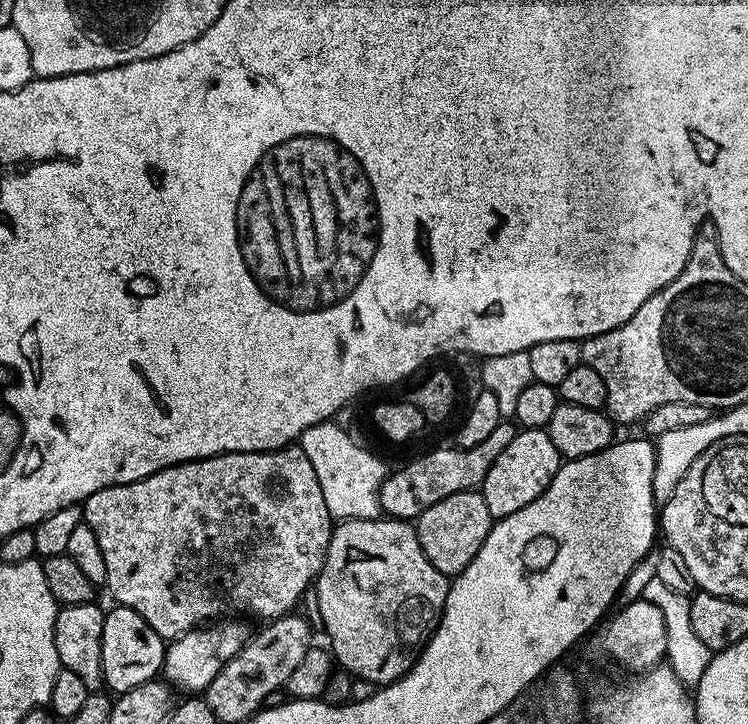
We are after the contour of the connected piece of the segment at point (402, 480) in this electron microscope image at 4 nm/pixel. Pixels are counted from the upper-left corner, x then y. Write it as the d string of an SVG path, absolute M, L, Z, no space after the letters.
M502 422L494 426L494 431L484 441L478 442L478 446L436 448L433 452L428 452L425 456L402 465L397 472L389 471L380 487L381 513L394 520L412 522L426 510L430 510L434 502L442 502L442 498L450 498L450 494L479 489L483 485L490 466L494 466L498 454L502 454L502 450L510 446L517 431L515 423Z

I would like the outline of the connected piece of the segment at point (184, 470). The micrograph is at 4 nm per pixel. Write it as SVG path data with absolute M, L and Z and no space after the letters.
M289 446L289 447L287 447L287 448L276 448L276 449L274 449L274 450L273 450L273 452L223 452L223 454L222 454L222 455L220 455L220 456L208 456L208 457L207 457L207 458L205 458L205 460L188 460L188 461L187 461L187 462L185 462L185 463L184 463L184 464L175 464L175 465L174 465L174 466L170 466L170 467L169 467L169 468L163 468L163 469L162 469L162 470L158 470L158 471L157 471L157 472L155 472L155 473L154 473L154 474L150 474L150 475L149 475L149 476L147 476L147 477L146 477L146 478L142 478L142 479L141 479L141 480L135 480L135 481L134 481L134 482L130 482L130 483L129 483L129 484L115 484L115 485L114 485L114 486L110 486L110 487L109 487L109 488L103 488L103 489L102 489L102 490L98 490L98 491L97 491L97 492L95 492L95 493L94 493L94 494L90 494L90 495L89 495L89 496L88 496L88 499L87 499L87 500L85 500L85 501L83 501L83 504L82 504L82 520L83 520L83 523L86 523L86 524L88 524L88 525L89 525L89 526L90 526L90 530L94 530L94 538L98 538L98 547L100 547L100 549L102 549L102 558L103 558L103 560L104 560L104 561L105 561L105 562L106 562L106 578L105 578L105 579L104 579L104 584L105 584L105 585L106 585L106 589L107 589L107 588L108 588L108 592L109 592L109 594L110 594L110 595L112 595L112 596L113 596L113 598L114 598L114 599L116 599L116 601L115 601L115 603L116 603L116 604L117 604L117 605L119 605L119 607L122 607L122 608L133 608L133 610L135 610L135 612L136 612L136 613L138 613L138 614L139 614L139 616L141 616L141 617L142 617L142 618L143 618L143 619L144 619L144 621L145 621L145 622L147 622L147 623L148 623L148 625L149 625L149 626L150 626L150 627L152 627L152 629L153 629L153 630L154 630L154 631L156 631L156 632L157 632L157 633L158 633L158 635L159 635L159 636L160 636L160 637L162 637L162 638L163 638L163 640L164 640L164 641L166 641L166 642L171 642L171 641L173 641L173 640L178 640L178 639L180 639L180 637L182 637L182 636L185 636L185 634L186 634L186 633L187 633L187 632L194 632L194 631L197 631L197 628L198 628L198 626L204 626L204 625L207 625L207 624L208 624L208 623L209 623L209 622L212 622L212 621L208 621L208 622L207 622L207 620L212 620L212 619L214 619L214 618L215 618L215 616L216 616L216 615L220 615L220 616L228 616L228 615L230 615L230 614L231 614L231 612L249 612L249 614L250 614L250 615L252 615L252 616L261 616L261 618L262 618L262 619L261 619L261 621L264 621L264 622L267 622L267 621L269 621L269 620L271 620L271 619L273 619L273 618L275 618L275 617L277 617L277 616L282 616L282 615L285 615L285 614L288 614L288 613L291 613L291 612L292 612L292 611L293 611L293 609L295 609L295 608L292 608L292 607L294 607L294 606L295 606L295 604L296 604L296 603L298 603L298 602L299 602L299 600L300 600L300 599L302 599L302 598L303 598L303 596L304 596L304 591L306 591L306 590L307 590L307 588L308 588L308 591L309 591L309 589L311 589L311 588L312 588L312 587L313 587L313 584L314 584L314 581L315 581L315 579L316 579L316 577L317 577L317 576L319 576L319 575L320 575L320 571L321 571L321 570L322 570L322 566L323 566L323 565L324 565L324 555L325 555L325 554L326 554L326 550L327 550L327 549L328 549L328 543L329 543L329 542L330 542L330 538L331 538L331 537L332 537L332 530L333 530L333 527L334 527L334 521L333 521L333 519L332 519L332 515L331 515L331 514L330 514L330 510L326 510L326 498L322 498L322 486L318 486L318 474L314 474L314 466L310 466L310 458L306 458L306 454L305 454L305 453L304 453L304 451L302 451L302 449L301 449L301 448L300 448L300 447L298 447L298 446Z

